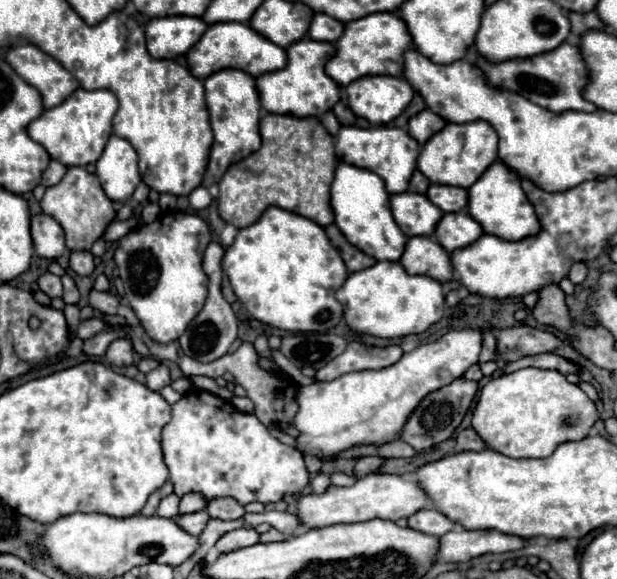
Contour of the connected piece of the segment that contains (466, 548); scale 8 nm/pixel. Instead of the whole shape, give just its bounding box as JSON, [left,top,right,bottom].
[437,530,525,562]

